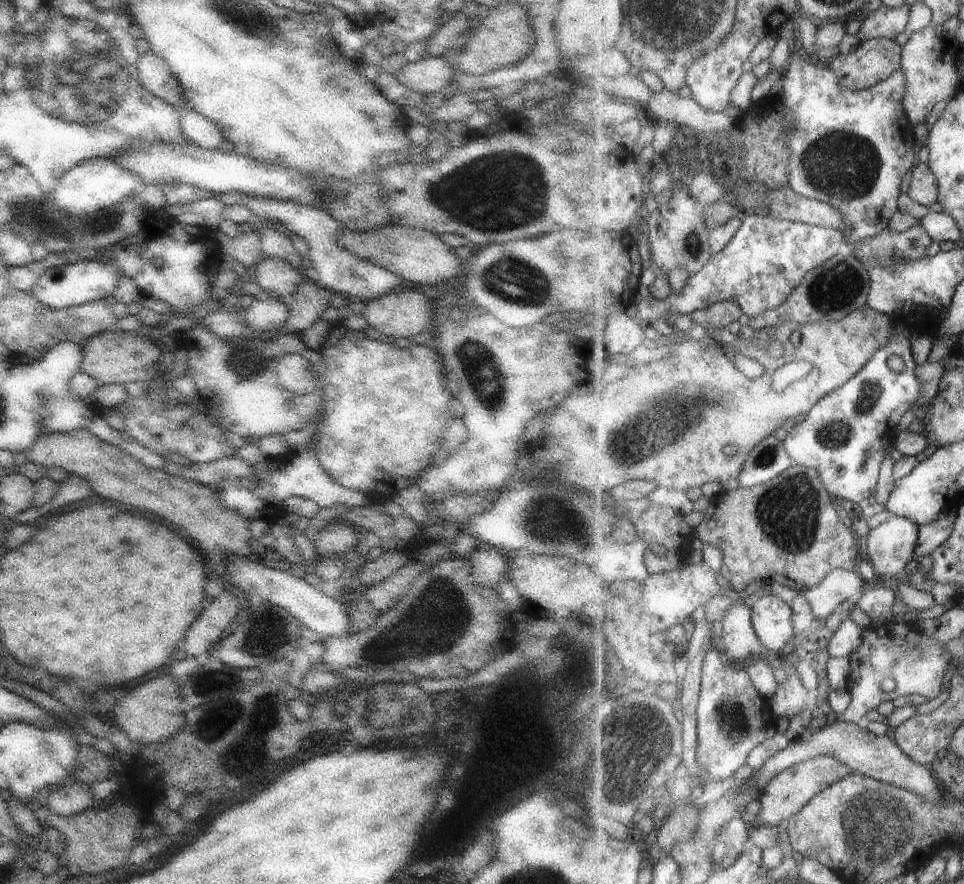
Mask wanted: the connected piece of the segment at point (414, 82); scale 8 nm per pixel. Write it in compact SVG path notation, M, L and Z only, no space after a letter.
M427 56L424 59L406 63L396 79L408 89L426 95L439 93L452 81L453 62L447 63L442 57Z

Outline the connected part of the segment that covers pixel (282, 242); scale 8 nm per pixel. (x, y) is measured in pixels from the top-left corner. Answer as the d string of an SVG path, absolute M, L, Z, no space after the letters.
M258 224L257 230L264 258L277 257L286 260L293 268L303 271L303 258L297 253L288 236L279 233L270 224Z

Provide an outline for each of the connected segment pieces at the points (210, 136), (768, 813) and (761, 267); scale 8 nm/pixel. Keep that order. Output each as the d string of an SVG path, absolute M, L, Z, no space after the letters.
M181 103L177 108L180 127L190 142L204 149L217 149L224 140L216 124Z
M829 755L807 759L798 765L790 766L766 786L760 800L759 821L751 827L784 825L788 818L797 814L816 794L853 773L855 772L850 766Z
M767 212L745 213L743 219L731 242L713 255L699 272L687 278L680 294L672 294L666 301L640 299L628 314L646 326L659 322L667 312L691 315L716 302L733 301L747 316L758 317L783 304L810 270L817 269L841 252L845 241L843 230L776 219Z

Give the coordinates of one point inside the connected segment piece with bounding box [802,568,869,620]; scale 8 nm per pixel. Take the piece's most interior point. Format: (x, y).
(835, 589)

